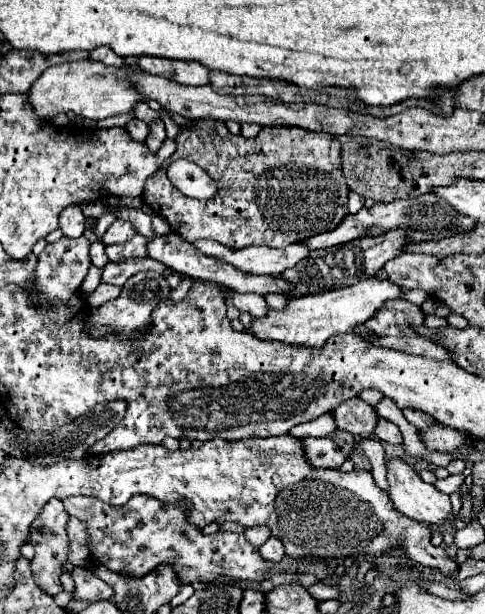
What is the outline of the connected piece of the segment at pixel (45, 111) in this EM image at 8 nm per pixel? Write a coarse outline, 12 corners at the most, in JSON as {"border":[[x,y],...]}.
{"border":[[85,59],[47,69],[29,89],[41,119],[131,113],[145,101],[125,65]]}

